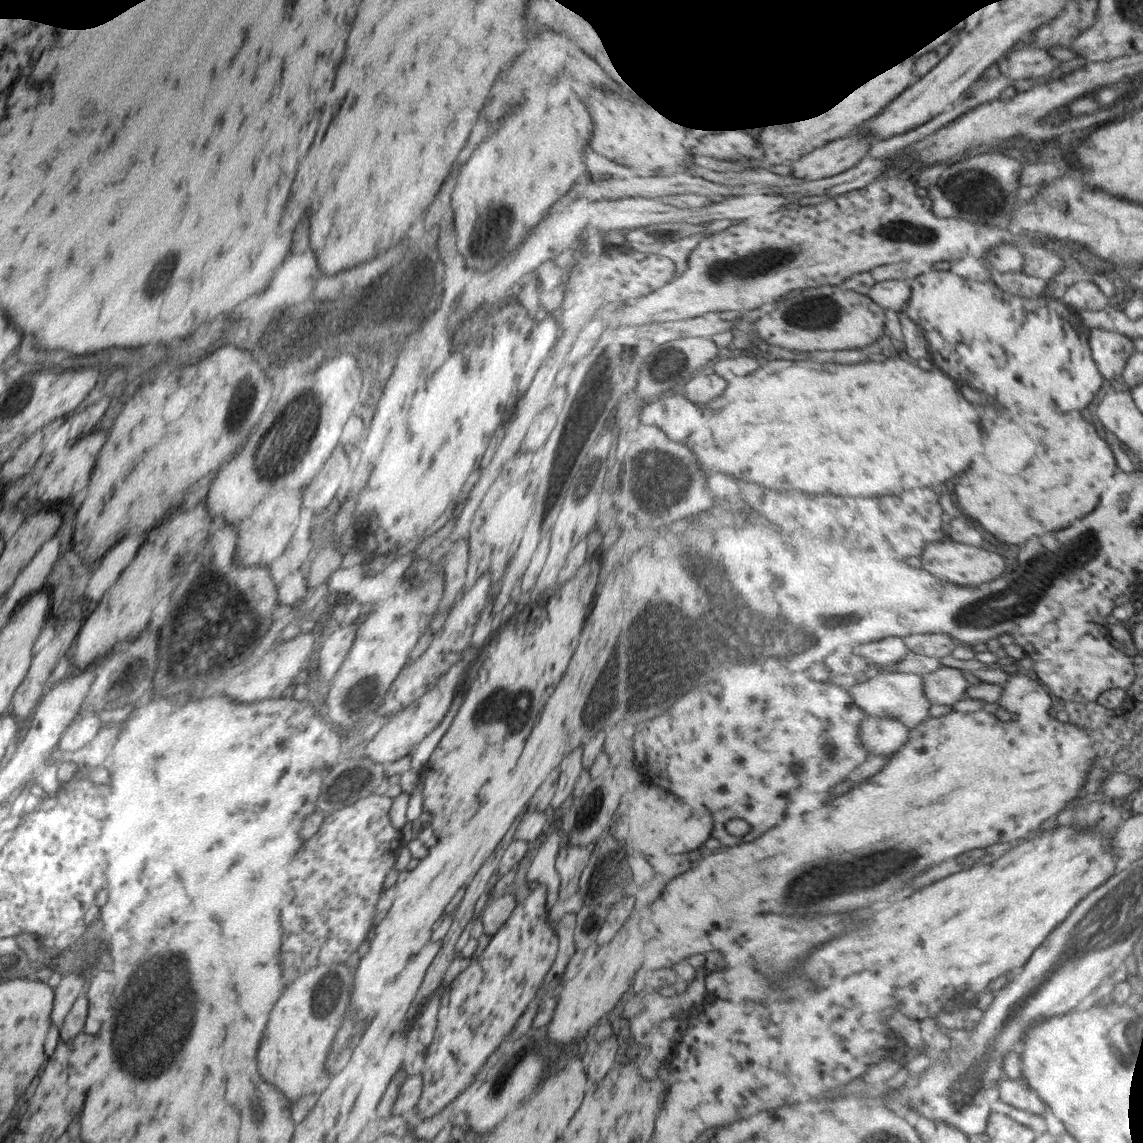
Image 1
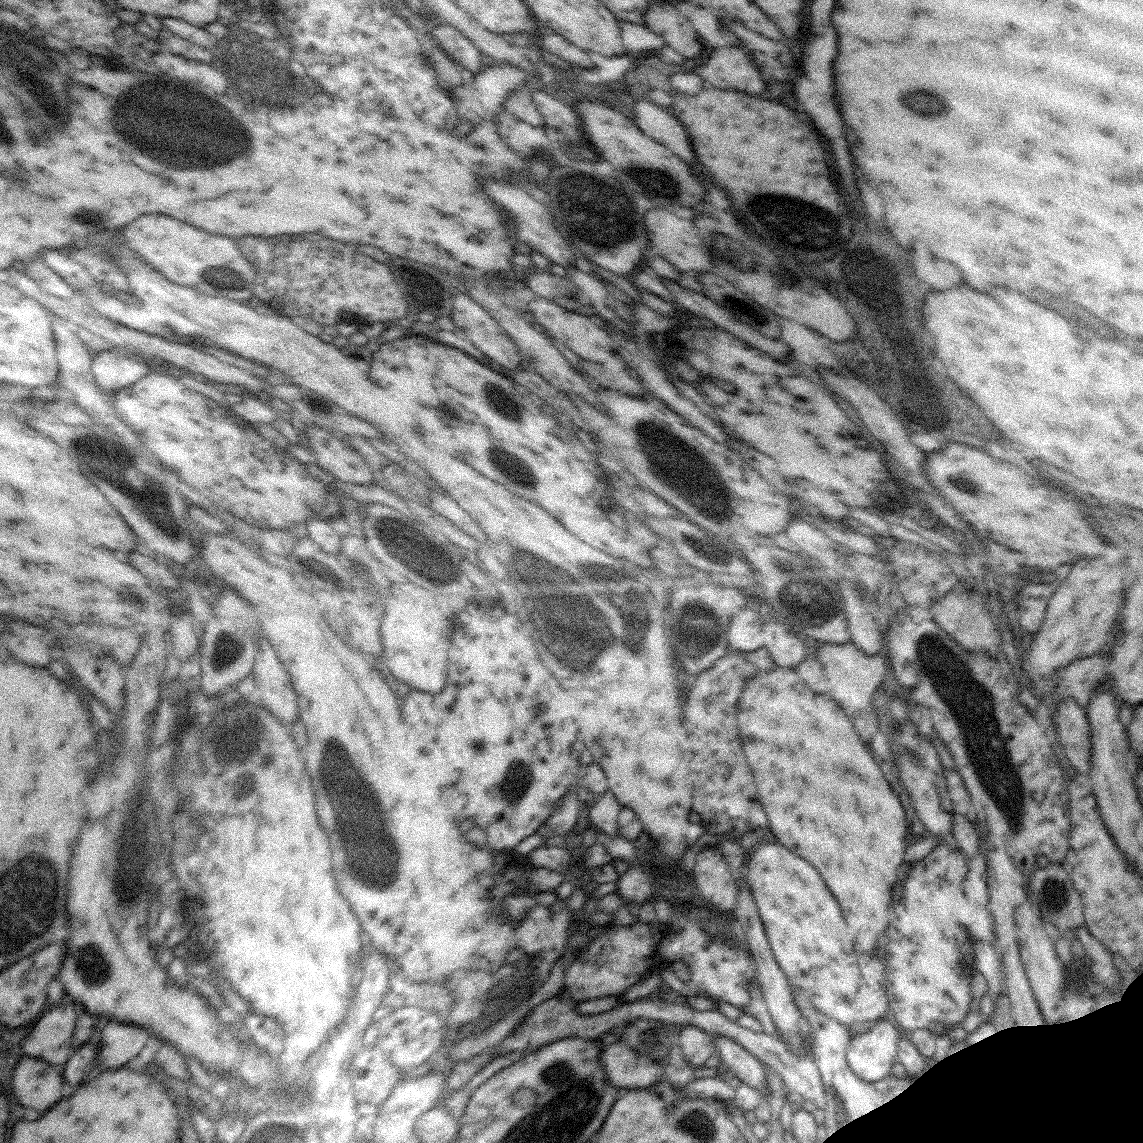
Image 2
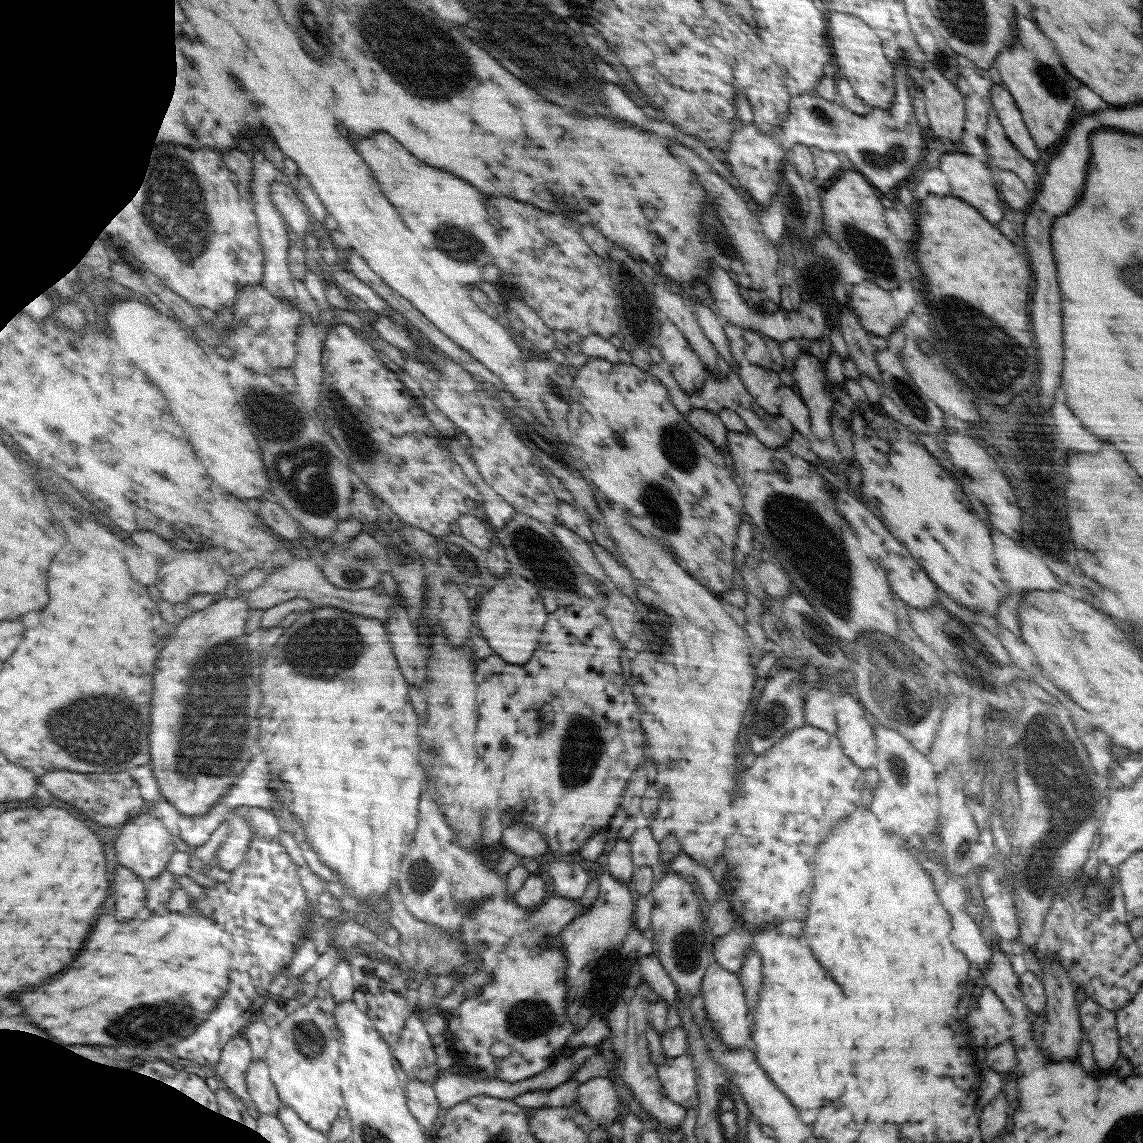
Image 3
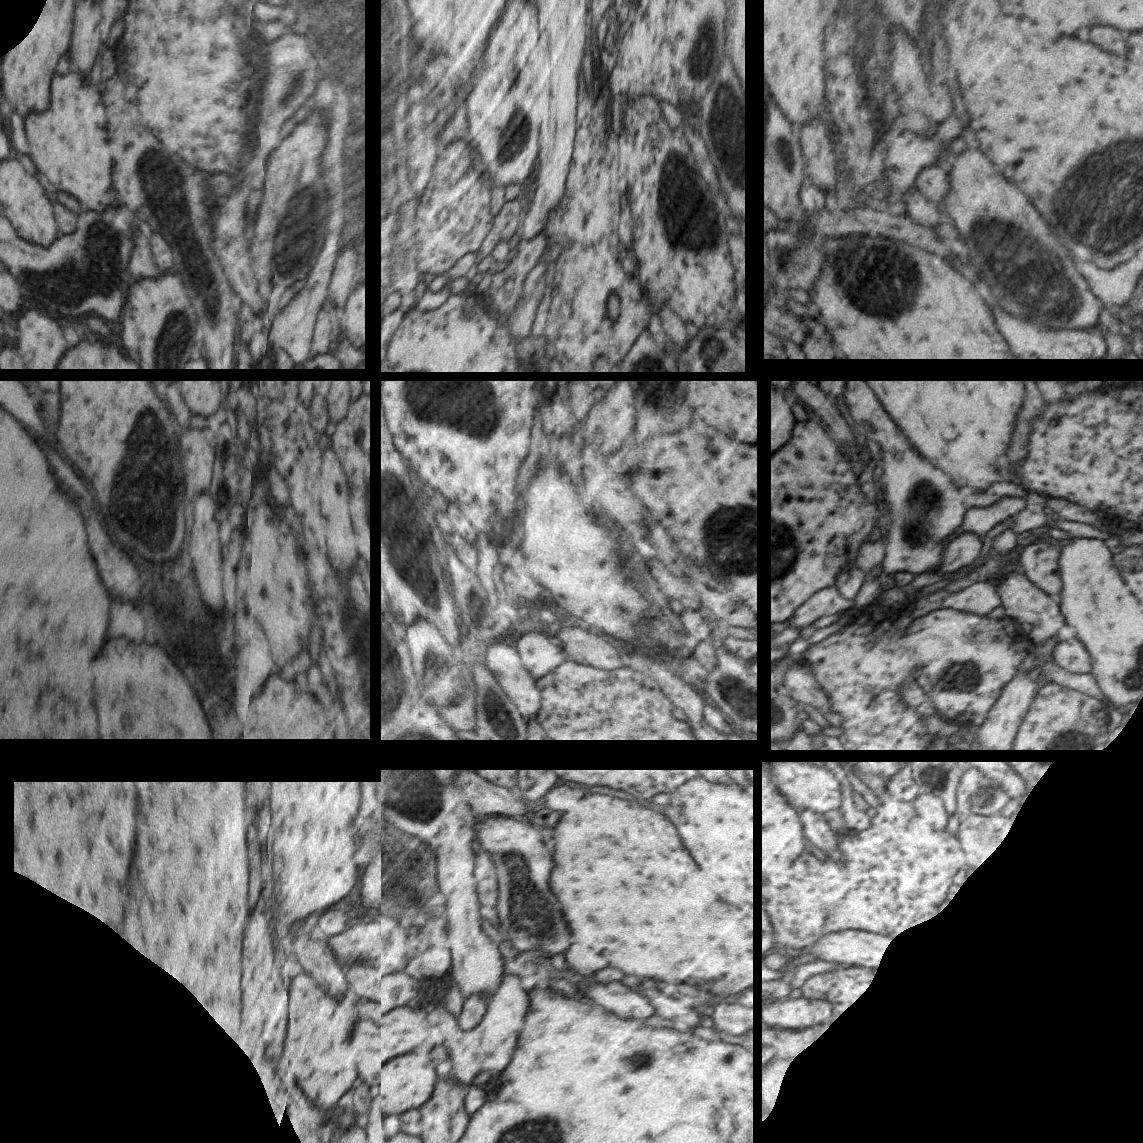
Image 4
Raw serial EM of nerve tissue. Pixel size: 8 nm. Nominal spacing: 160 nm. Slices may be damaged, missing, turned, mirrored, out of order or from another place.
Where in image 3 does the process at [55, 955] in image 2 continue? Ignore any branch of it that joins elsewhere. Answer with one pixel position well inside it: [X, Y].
[109, 799]

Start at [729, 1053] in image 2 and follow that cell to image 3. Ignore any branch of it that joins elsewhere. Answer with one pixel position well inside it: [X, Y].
[638, 1075]

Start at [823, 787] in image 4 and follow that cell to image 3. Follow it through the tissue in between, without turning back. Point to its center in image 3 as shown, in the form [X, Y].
[725, 1005]

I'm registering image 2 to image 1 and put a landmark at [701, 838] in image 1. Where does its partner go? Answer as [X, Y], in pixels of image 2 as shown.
[416, 694]

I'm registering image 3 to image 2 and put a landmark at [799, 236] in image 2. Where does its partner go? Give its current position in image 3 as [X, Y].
[984, 340]

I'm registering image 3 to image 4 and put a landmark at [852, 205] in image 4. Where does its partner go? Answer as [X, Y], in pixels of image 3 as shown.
[281, 569]

